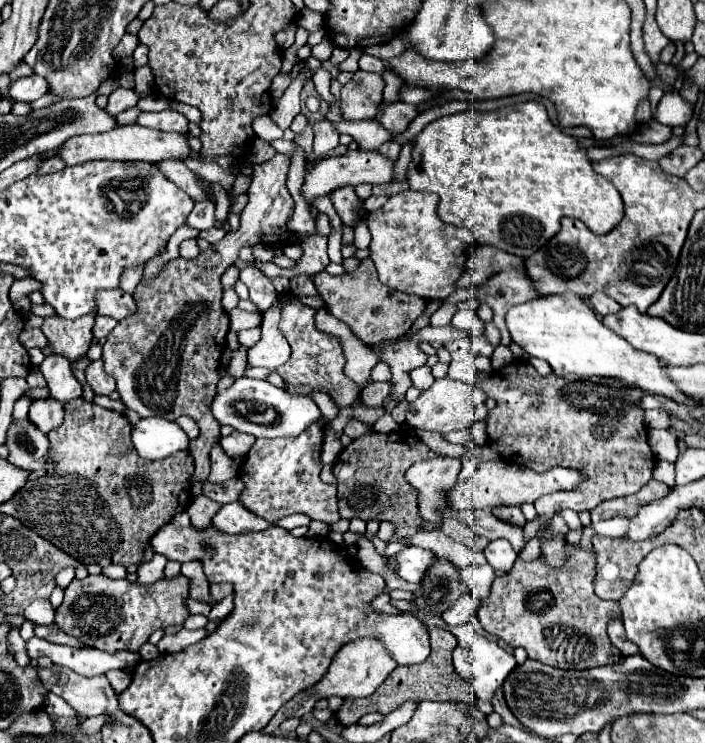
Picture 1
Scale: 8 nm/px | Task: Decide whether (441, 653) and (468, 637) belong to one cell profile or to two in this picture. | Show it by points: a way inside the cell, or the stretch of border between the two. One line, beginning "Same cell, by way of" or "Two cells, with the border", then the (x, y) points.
Two cells, with the border (428, 631), (431, 628), (440, 628), (452, 633), (457, 638), (458, 643), (452, 654), (453, 665), (460, 678), (470, 683)

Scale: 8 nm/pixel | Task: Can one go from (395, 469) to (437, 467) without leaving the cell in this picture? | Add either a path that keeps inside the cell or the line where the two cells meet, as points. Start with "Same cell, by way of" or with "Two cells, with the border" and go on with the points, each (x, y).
Two cells, with the border (422, 530), (424, 519), (418, 510), (418, 492), (407, 481), (406, 472), (411, 465), (438, 455)

